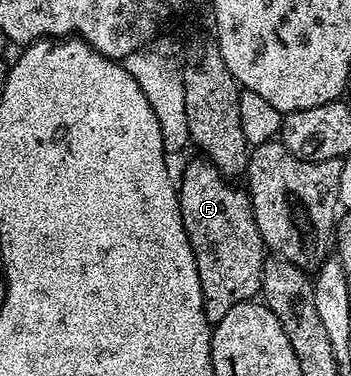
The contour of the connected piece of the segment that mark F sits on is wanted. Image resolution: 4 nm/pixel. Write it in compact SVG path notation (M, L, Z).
M197 158L182 172L182 180L177 185L180 214L184 218L184 230L196 258L196 270L200 274L200 290L204 298L206 319L216 322L232 310L232 306L246 300L254 300L262 291L262 267L268 259L268 249L260 238L254 211L250 205L250 194L245 187L237 188L237 183L223 176L215 164L205 158Z

